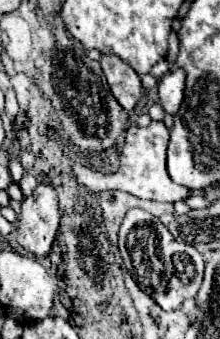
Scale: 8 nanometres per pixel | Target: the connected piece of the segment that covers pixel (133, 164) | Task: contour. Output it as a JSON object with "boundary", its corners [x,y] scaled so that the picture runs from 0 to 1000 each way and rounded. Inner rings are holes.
{"boundary":[[[691,357],[673,375],[627,375],[627,369],[591,369],[573,386],[573,422],[555,440],[555,463],[545,463],[545,493],[527,510],[455,510],[418,493],[336,481],[327,487],[327,510],[355,546],[391,552],[409,569],[436,563],[491,563],[491,558],[545,558],[573,569],[600,569],[636,587],[691,587],[691,593],[736,593],[736,599],[800,599],[800,593],[845,593],[873,563],[800,546],[764,504],[755,504],[755,434],[764,434],[764,410],[773,410],[773,386],[755,381],[755,369],[736,357]]]}

